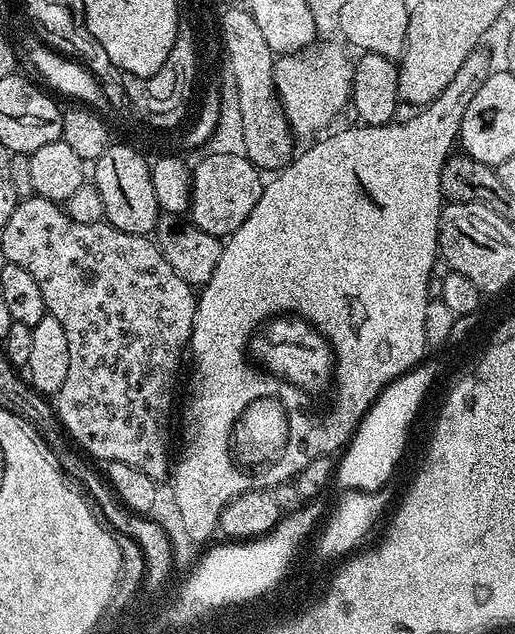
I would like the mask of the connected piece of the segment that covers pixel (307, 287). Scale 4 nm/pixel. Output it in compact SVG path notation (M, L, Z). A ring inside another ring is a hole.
M475 49L468 53L468 57L464 57L464 63L456 69L452 81L448 81L448 85L435 97L434 102L415 110L411 119L406 119L403 123L391 121L377 125L357 125L358 127L350 127L347 131L338 131L335 135L327 134L322 137L327 139L319 138L314 141L319 143L312 144L302 156L298 155L293 161L286 163L273 176L275 179L263 186L262 196L256 201L246 220L222 243L222 252L216 261L216 267L212 269L210 279L201 284L197 292L194 324L190 329L189 350L191 352L194 350L194 363L198 366L199 373L206 376L198 387L198 431L191 433L182 455L177 456L176 462L181 465L182 471L172 471L174 503L178 506L178 519L183 528L217 528L218 526L218 514L222 512L227 502L222 495L222 487L226 487L226 483L234 479L234 475L214 475L218 467L222 467L222 471L230 471L226 463L218 463L218 435L225 435L227 428L230 427L230 413L238 411L238 407L246 403L246 395L258 395L258 391L276 393L274 399L262 399L262 423L278 423L278 455L282 455L282 463L278 463L278 467L270 471L270 480L274 484L284 483L293 480L311 459L330 457L333 456L334 450L337 452L345 448L359 421L366 415L366 411L382 392L383 387L411 367L419 366L427 358L426 286L435 270L434 259L436 263L439 258L438 219L442 216L444 206L442 166L451 154L450 142L454 143L459 138L461 118L464 117L465 107L471 95L478 84L492 71L490 55L482 50ZM249 356L254 359L259 368L258 375L250 375L250 387L246 387L246 359ZM202 467L206 467L210 475L202 475Z

